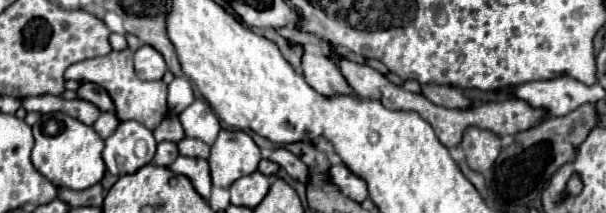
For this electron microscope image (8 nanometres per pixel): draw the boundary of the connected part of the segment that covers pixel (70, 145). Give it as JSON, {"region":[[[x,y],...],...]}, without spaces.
{"region":[[[47,113],[33,125],[35,147],[31,153],[31,161],[35,169],[47,177],[55,187],[67,189],[87,189],[99,183],[105,175],[103,165],[103,139],[95,133],[93,127],[75,121],[67,113]]]}

